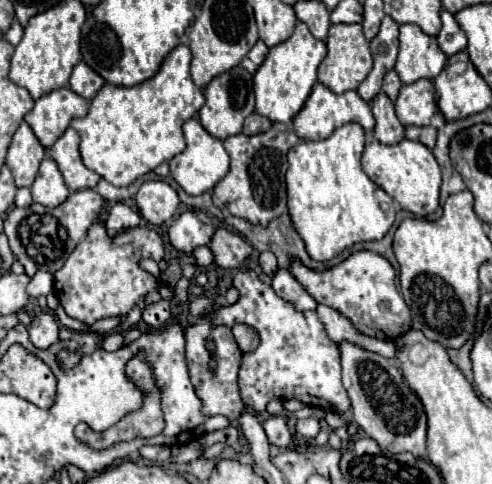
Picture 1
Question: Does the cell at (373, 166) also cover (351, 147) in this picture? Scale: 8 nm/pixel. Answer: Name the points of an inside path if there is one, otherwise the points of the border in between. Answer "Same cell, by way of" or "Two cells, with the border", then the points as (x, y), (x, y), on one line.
Two cells, with the border (369, 139), (361, 157), (362, 170), (368, 175), (370, 180), (373, 180), (386, 194), (394, 198), (399, 208)

